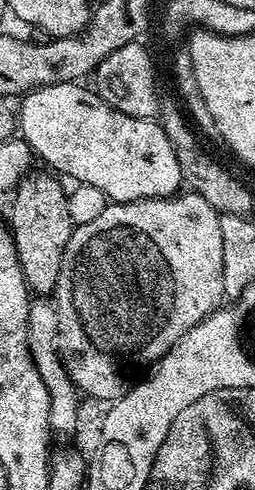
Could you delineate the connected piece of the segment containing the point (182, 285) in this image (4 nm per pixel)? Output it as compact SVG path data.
M195 192L177 193L171 198L147 198L137 202L112 202L90 224L75 227L62 252L62 268L58 272L54 299L56 298L56 346L60 349L59 361L71 378L73 385L81 395L89 394L92 398L101 398L104 404L111 404L129 390L128 377L135 372L136 366L151 367L169 354L198 325L225 301L224 277L222 276L222 228L220 214Z

